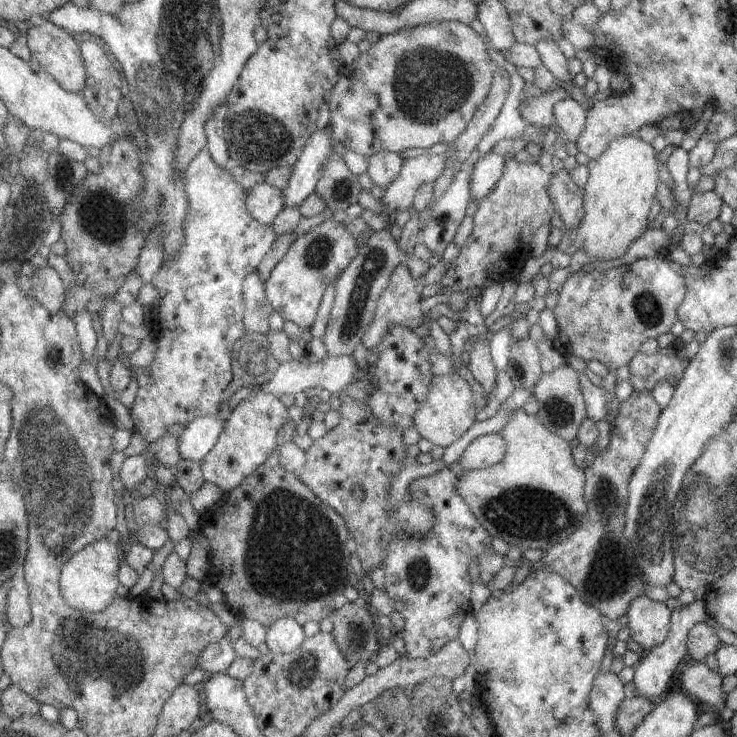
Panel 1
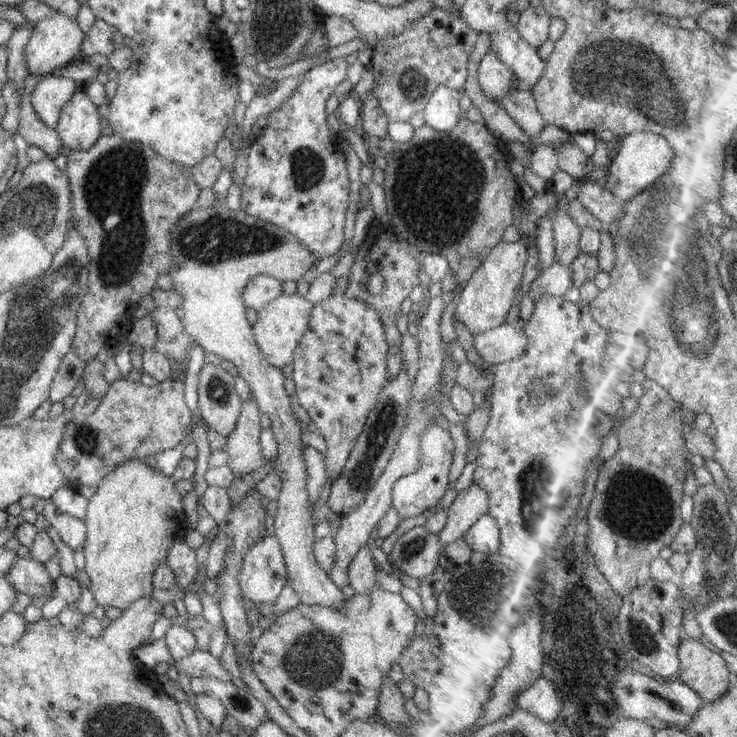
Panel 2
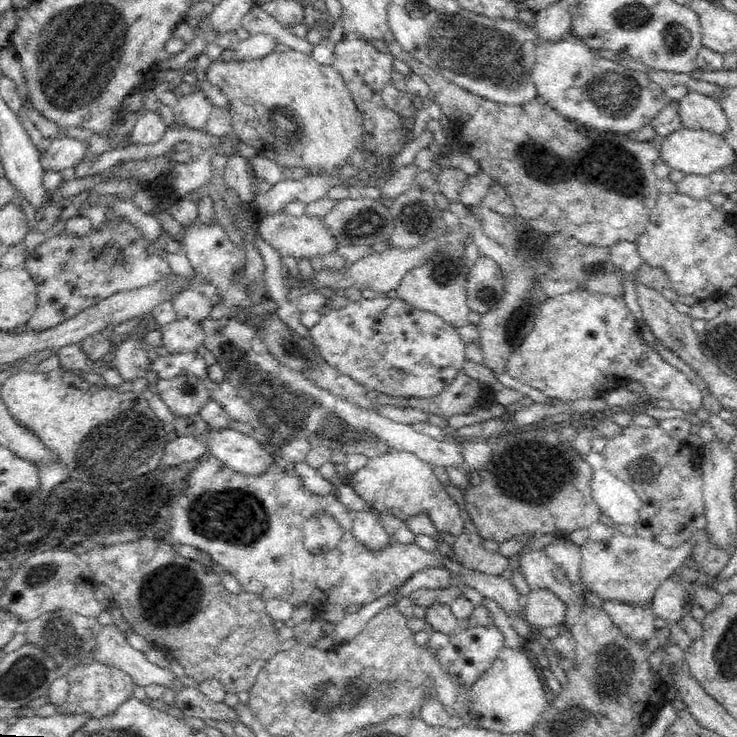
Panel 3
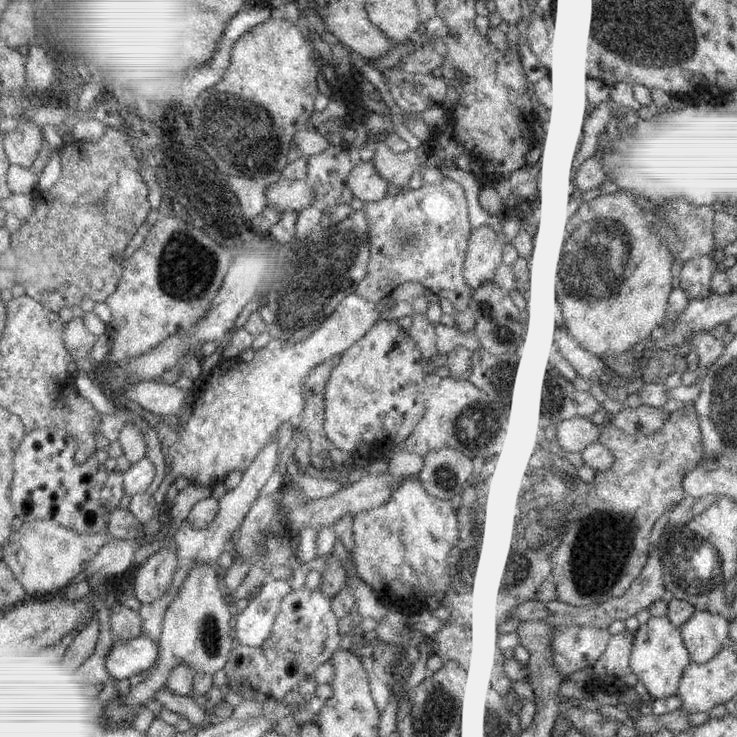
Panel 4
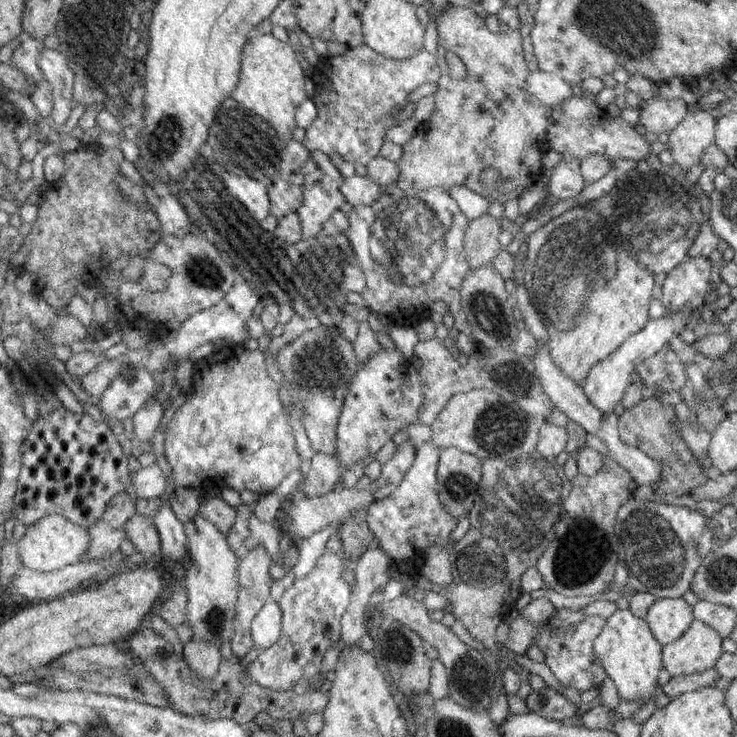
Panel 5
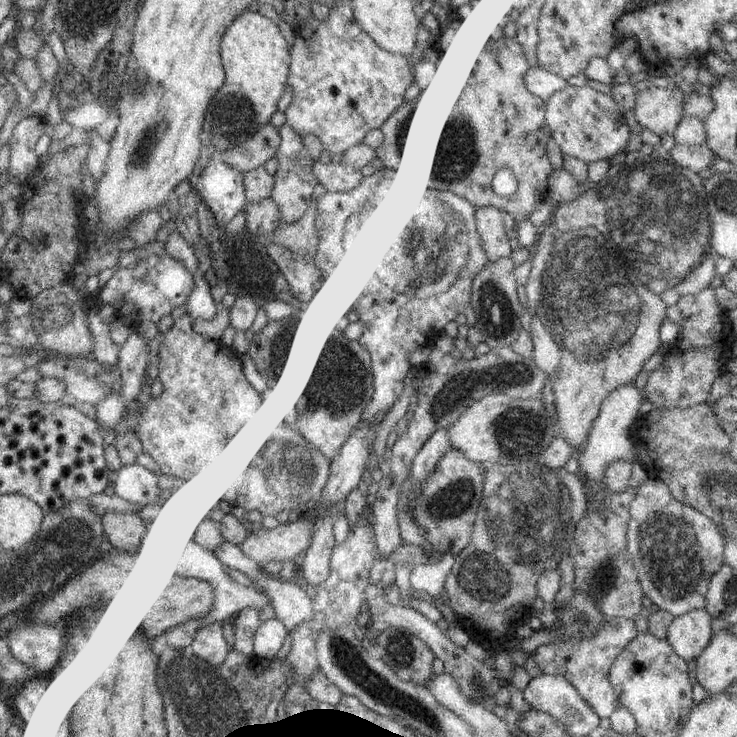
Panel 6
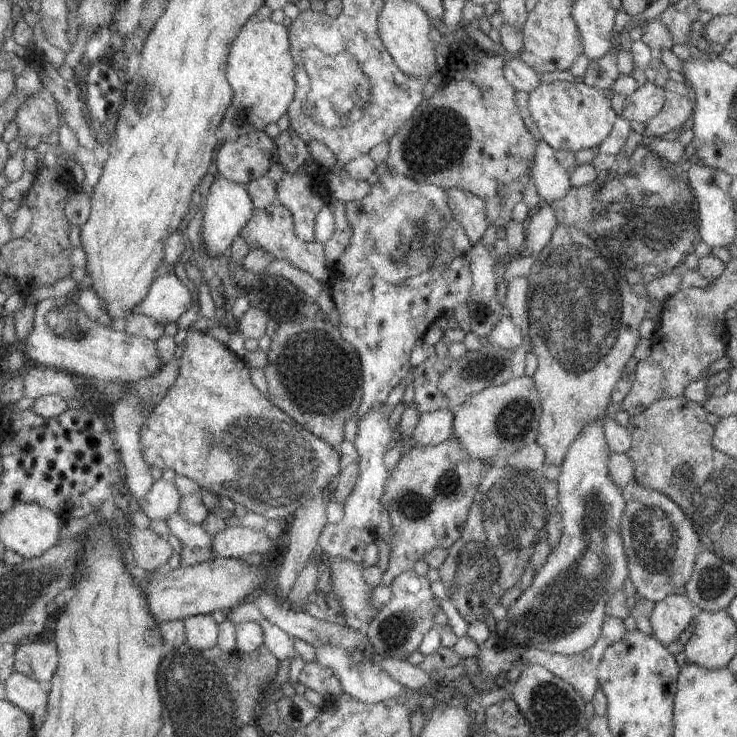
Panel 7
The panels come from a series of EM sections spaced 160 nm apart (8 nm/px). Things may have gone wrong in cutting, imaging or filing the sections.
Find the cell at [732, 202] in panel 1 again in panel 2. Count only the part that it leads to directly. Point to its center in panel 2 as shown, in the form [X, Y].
[30, 576]

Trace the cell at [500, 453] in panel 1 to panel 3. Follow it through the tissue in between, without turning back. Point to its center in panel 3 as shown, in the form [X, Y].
[485, 287]

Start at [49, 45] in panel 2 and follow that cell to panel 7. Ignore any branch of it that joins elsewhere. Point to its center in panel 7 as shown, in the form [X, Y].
[714, 643]

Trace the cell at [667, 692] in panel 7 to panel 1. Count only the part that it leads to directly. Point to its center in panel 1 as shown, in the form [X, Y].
[647, 620]

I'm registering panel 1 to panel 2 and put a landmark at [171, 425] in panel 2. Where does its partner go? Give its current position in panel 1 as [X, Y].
[566, 326]

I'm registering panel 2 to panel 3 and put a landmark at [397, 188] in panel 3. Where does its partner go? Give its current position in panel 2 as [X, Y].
[181, 384]

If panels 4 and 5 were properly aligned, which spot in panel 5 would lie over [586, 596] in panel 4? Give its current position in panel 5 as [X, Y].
[564, 587]

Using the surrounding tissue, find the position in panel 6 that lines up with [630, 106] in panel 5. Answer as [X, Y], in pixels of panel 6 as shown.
[630, 105]

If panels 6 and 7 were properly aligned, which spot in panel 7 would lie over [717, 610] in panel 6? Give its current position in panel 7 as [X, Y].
[701, 600]

